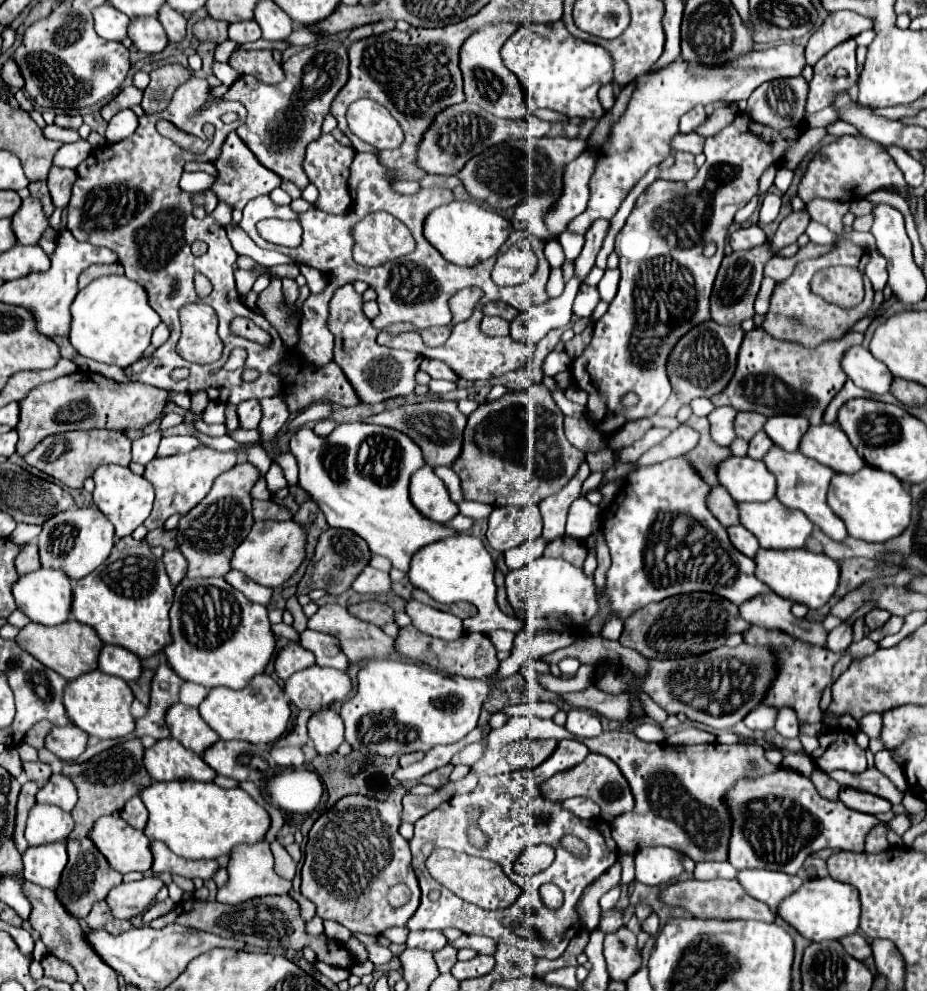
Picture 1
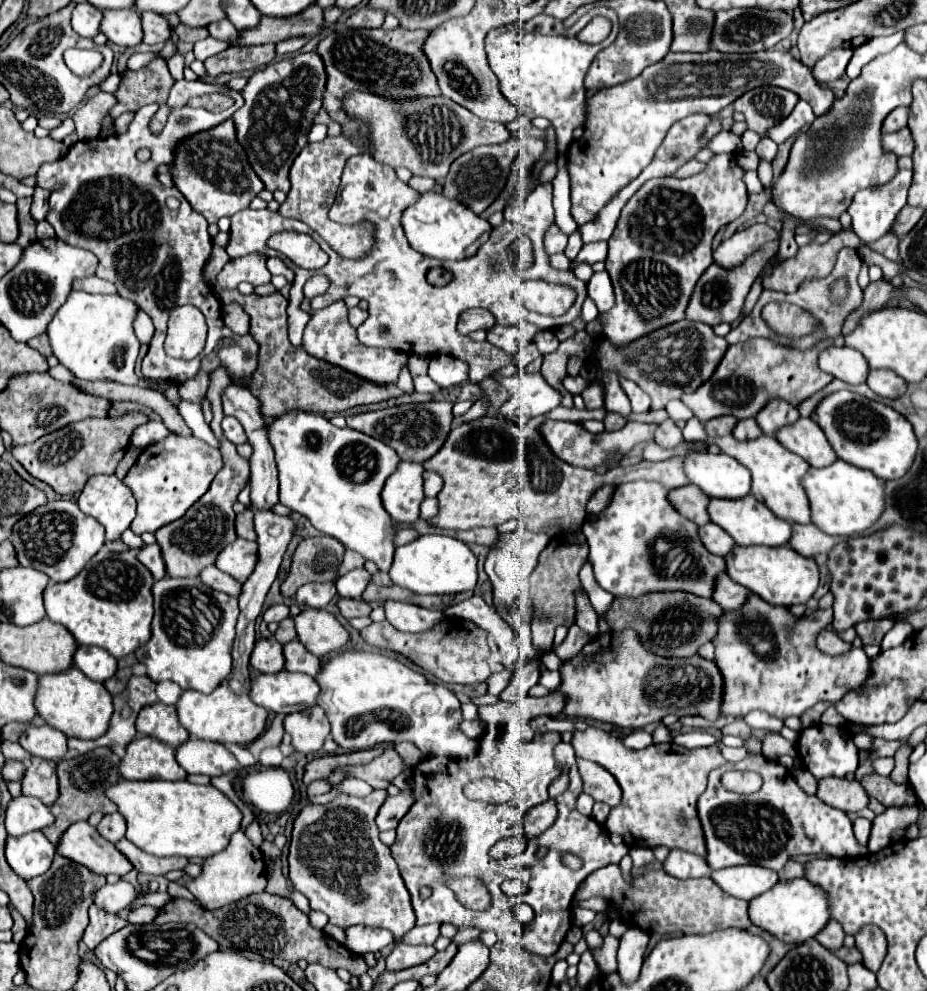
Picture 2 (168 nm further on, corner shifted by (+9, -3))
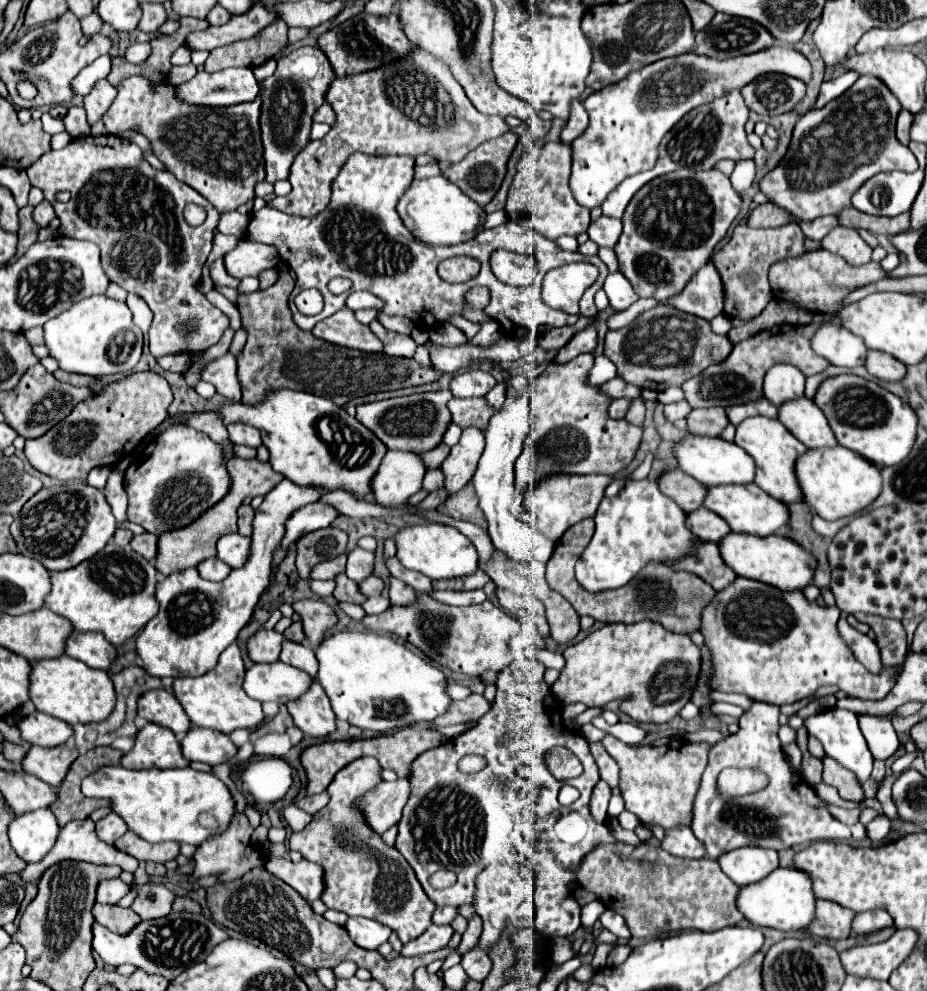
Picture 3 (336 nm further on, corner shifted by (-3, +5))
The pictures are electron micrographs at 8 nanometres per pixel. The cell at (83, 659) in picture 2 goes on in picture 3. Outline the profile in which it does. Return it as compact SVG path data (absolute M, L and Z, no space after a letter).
M73 632L67 642L67 656L87 662L91 668L99 670L109 670L111 664L117 658L117 650L113 644L109 644L101 634L97 632Z

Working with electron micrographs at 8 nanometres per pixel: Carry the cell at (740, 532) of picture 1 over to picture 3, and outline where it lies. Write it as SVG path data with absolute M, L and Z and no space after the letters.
M699 508L699 512L691 512L687 516L687 528L691 528L691 532L695 532L695 536L699 536L701 540L715 544L731 532L731 528L721 520L721 516L717 516L707 508Z

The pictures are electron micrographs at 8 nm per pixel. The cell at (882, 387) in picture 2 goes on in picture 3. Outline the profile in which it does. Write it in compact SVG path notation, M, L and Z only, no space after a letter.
M871 350L867 354L867 364L865 368L869 370L869 374L873 374L879 380L887 380L887 382L901 382L907 374L907 366L899 360L895 360L889 354L883 352L875 352Z

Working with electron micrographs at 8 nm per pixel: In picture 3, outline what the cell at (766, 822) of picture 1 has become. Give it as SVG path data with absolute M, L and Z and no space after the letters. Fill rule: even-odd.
M755 702L741 718L739 718L739 732L733 736L727 736L723 742L717 742L711 748L711 756L709 756L709 766L703 774L701 780L701 788L697 792L695 798L695 808L693 808L693 824L691 830L693 834L705 844L707 848L707 858L711 860L719 860L721 854L727 854L735 848L743 848L743 846L761 846L761 848L773 848L773 850L787 850L793 848L797 844L811 844L811 842L819 842L819 840L851 840L851 842L859 842L859 840L867 840L867 830L863 824L853 824L853 826L845 826L841 824L837 818L833 818L829 814L829 804L813 790L813 786L809 786L805 782L805 778L795 772L789 762L783 756L781 750L781 742L777 738L777 730L779 730L779 708L775 708L773 704L765 704L765 702ZM723 768L759 768L763 772L769 772L769 786L763 788L761 792L755 794L747 794L747 796L723 796L719 792L717 786L717 776Z

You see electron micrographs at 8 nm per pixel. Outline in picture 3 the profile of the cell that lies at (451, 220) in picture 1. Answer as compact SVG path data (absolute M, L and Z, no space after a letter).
M441 174L425 180L413 180L409 192L399 200L397 212L411 234L433 246L453 246L473 240L485 218L485 210Z

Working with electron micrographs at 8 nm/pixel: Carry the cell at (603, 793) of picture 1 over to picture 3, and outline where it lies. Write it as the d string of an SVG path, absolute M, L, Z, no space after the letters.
M595 742L595 744L589 744L591 748L591 754L599 766L599 774L601 774L601 780L605 780L611 788L615 788L619 784L619 764L607 754L607 750L603 748L601 742Z

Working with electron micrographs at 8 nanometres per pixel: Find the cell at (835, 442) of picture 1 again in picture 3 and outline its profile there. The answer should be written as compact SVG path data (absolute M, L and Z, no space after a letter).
M809 398L791 400L779 408L779 420L807 448L833 448L837 438L817 404Z

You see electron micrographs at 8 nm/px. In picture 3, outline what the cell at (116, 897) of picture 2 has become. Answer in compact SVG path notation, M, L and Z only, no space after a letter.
M119 878L103 880L103 882L99 882L99 888L97 888L97 902L117 904L125 894L129 894L129 886L123 880L119 880Z

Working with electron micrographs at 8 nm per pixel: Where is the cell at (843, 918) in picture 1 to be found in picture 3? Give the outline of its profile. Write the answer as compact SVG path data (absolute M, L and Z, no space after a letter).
M777 868L771 872L771 876L743 886L739 892L739 908L749 922L755 926L769 926L785 932L807 928L815 920L815 904L817 896L813 894L811 878L805 872L793 868Z

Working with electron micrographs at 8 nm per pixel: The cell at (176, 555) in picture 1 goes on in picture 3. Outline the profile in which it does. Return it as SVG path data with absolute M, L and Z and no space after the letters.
M147 532L147 534L135 536L131 540L131 548L135 552L139 552L145 560L155 560L155 556L157 556L157 542L159 542L159 536Z

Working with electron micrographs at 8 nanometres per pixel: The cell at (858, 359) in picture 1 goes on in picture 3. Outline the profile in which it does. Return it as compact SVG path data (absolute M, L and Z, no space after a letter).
M825 324L819 328L819 334L813 336L811 340L813 350L827 358L833 366L847 366L847 368L857 368L865 366L865 358L869 348L863 344L861 338L853 336L847 328Z

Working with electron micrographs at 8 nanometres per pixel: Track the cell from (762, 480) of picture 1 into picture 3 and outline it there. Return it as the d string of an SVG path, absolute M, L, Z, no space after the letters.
M687 436L673 448L679 468L699 480L703 486L721 486L721 484L751 484L755 480L755 460L739 448L735 442L725 442L711 436Z

